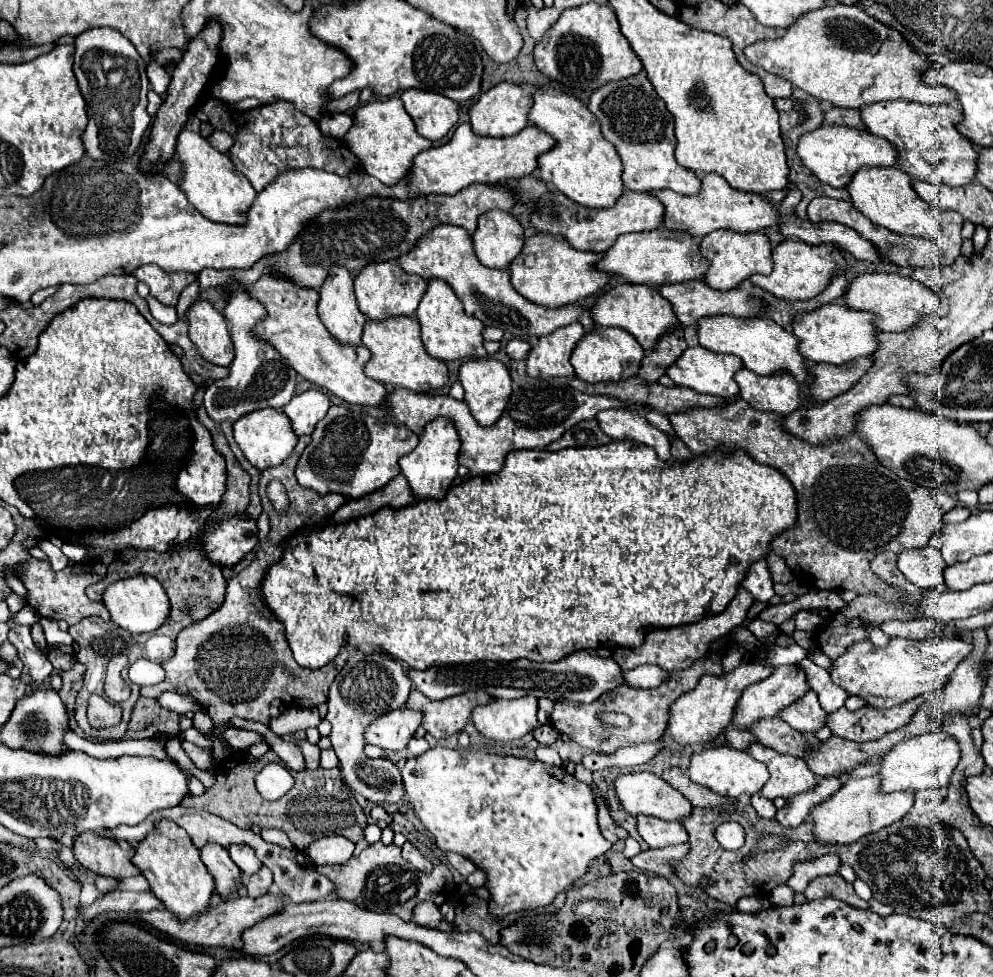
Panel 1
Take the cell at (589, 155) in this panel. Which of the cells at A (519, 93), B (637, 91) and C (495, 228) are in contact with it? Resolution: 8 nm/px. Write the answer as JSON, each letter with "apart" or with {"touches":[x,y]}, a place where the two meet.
{"A":{"touches":[531,107]},"B":{"touches":[610,143]},"C":"apart"}

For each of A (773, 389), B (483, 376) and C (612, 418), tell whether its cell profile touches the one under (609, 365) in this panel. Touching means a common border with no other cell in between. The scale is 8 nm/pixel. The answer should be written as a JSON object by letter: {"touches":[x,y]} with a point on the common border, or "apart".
{"A":"apart","B":"apart","C":"apart"}

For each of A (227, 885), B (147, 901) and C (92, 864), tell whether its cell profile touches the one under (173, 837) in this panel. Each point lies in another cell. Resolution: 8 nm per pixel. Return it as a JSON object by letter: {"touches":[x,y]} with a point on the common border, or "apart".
{"A":{"touches":[207,870]},"B":{"touches":[157,897]},"C":{"touches":[132,862]}}

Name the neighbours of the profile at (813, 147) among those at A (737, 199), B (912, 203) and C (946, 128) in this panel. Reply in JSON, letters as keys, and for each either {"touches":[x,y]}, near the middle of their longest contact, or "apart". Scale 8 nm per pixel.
{"A":"apart","B":{"touches":[868,167]},"C":{"touches":[888,141]}}

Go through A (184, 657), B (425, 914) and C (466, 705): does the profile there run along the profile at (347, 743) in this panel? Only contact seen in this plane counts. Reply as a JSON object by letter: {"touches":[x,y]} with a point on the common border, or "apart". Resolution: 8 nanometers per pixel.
{"A":{"touches":[333,681]},"B":"apart","C":{"touches":[407,697]}}

